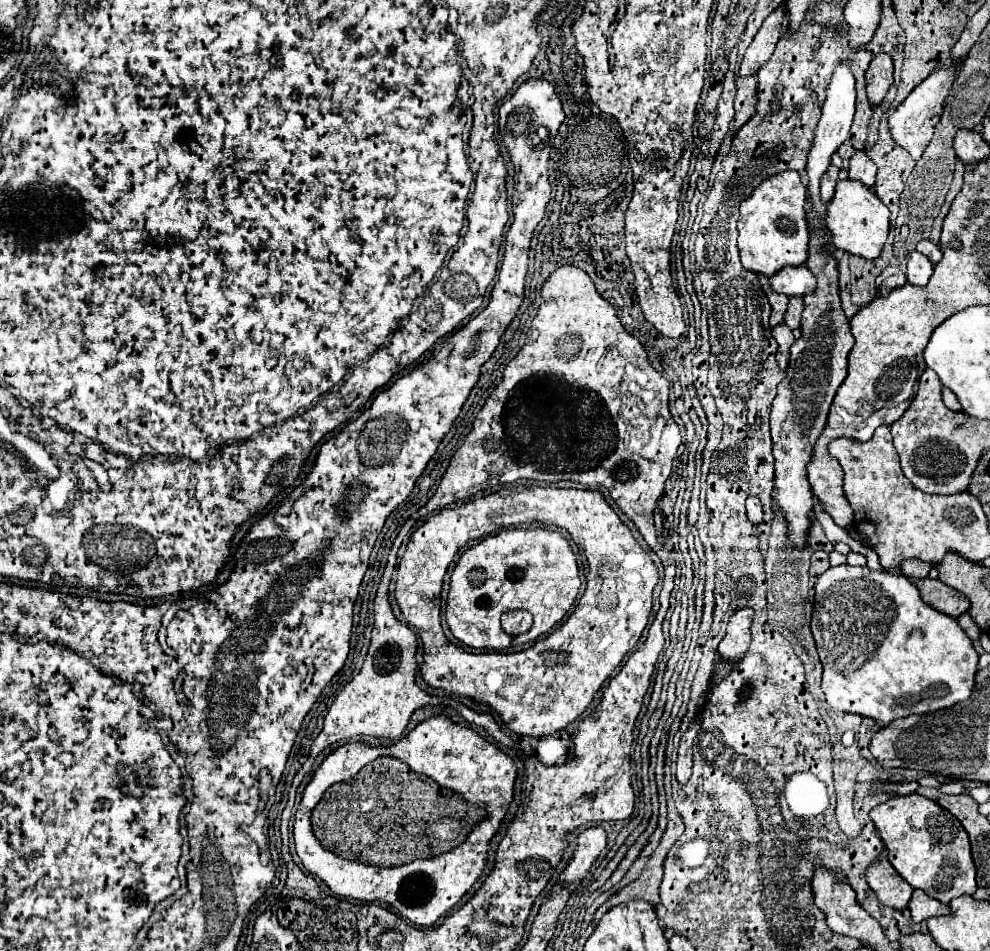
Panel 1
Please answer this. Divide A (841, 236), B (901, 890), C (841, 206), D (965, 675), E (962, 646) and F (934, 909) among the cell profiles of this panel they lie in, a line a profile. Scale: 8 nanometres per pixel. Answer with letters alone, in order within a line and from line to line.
A C
B
D E
F

